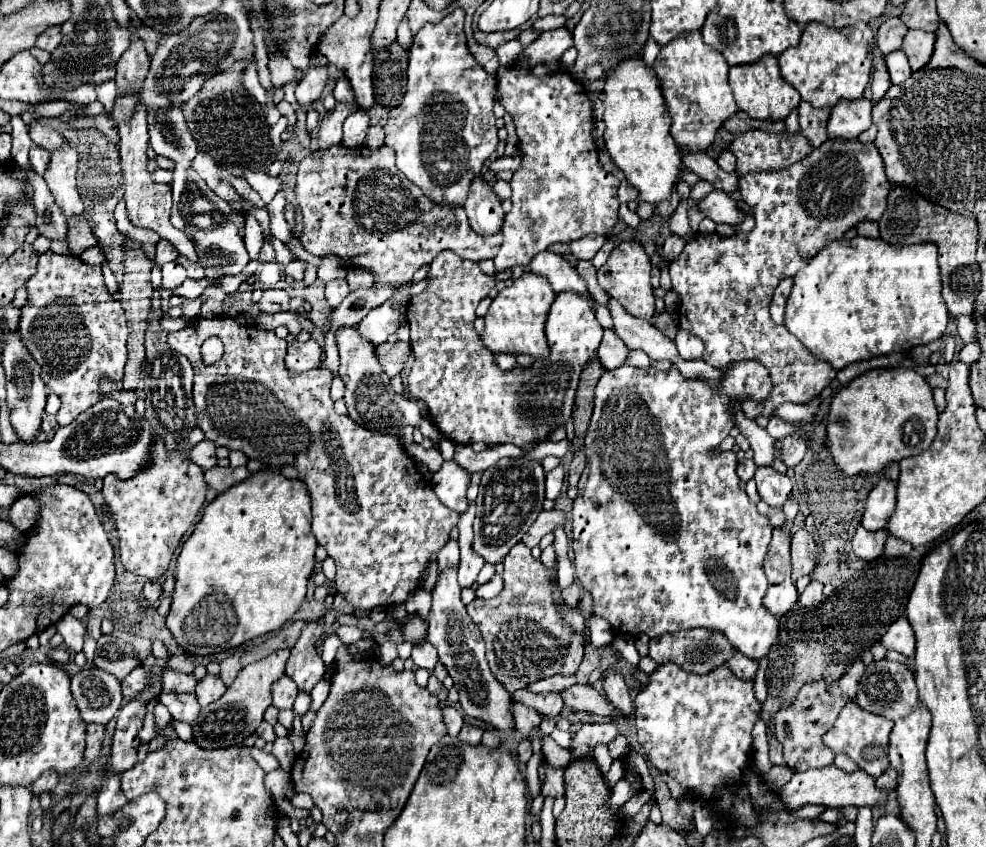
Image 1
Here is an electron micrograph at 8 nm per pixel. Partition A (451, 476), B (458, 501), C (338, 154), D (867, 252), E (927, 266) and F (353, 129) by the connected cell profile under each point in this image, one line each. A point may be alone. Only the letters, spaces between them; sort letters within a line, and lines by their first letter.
A B
C
D E
F

